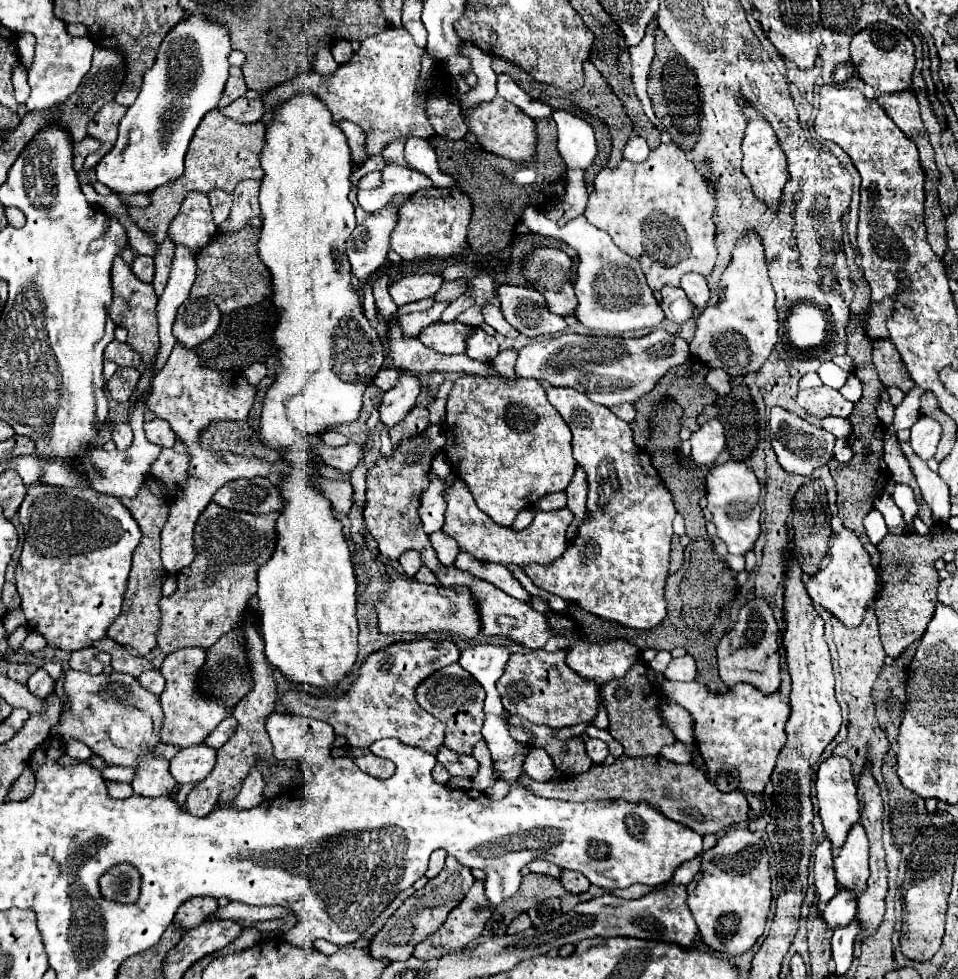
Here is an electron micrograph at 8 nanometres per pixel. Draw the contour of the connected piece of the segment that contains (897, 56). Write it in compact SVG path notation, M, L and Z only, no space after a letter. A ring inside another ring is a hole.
M884 22L870 24L852 38L850 54L860 78L866 84L870 84L876 92L900 92L912 86L912 72L916 64L914 44L898 28Z

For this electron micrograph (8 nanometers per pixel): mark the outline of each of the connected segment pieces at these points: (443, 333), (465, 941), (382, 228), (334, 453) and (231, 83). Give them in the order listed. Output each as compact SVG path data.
M434 322L432 326L426 326L418 338L424 342L424 346L440 352L440 354L462 354L466 344L466 336L470 332L470 326L460 322Z
M474 882L470 892L464 896L460 906L448 914L444 926L430 934L424 942L420 942L414 950L416 958L438 958L454 950L466 948L476 936L482 934L490 912L474 914L474 908L486 902L484 898L484 882Z
M352 186L352 192L350 192L350 202L354 204L356 208L356 228L354 232L350 234L348 242L346 242L346 254L348 254L348 260L350 260L350 266L352 266L352 274L360 280L366 280L374 270L378 270L386 258L388 258L388 250L390 250L390 234L392 230L396 228L396 222L398 222L398 210L400 206L398 204L390 204L382 210L376 210L376 212L366 212L358 200L356 200L356 194L358 194L358 188Z
M310 440L310 448L314 450L314 454L324 458L326 466L340 470L342 474L352 472L356 468L356 464L362 460L362 446L352 444L352 442L346 446L340 446L340 448L330 448L320 440Z
M230 68L230 78L226 82L226 90L222 94L222 100L218 104L218 108L226 108L228 104L232 104L236 98L244 96L248 92L248 86L244 82L244 76L242 76L242 70L240 68Z

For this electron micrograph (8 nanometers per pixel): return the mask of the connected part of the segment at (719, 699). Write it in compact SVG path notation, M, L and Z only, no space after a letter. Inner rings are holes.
M664 680L662 692L684 706L694 718L694 736L698 740L700 754L708 766L708 778L714 782L718 776L728 774L738 780L742 792L762 794L764 786L774 770L776 758L786 744L784 724L790 714L790 706L780 700L780 692L766 696L750 684L740 684L726 694L710 694L698 682L670 682Z

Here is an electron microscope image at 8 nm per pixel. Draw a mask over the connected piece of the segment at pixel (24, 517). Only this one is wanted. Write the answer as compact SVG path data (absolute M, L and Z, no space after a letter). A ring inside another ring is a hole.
M40 484L28 486L26 498L18 510L18 520L24 528L24 546L22 546L18 566L16 566L16 588L22 598L22 612L26 616L28 628L40 632L46 638L48 646L60 648L64 652L76 652L76 650L90 648L96 640L102 640L106 636L110 622L114 622L120 614L120 608L124 602L124 592L126 592L126 582L128 582L128 574L130 574L130 564L132 564L132 552L142 538L142 532L140 532L136 520L132 518L128 508L118 498L114 498L110 494L100 494L92 488L66 488L66 486L58 488L58 486L40 486Z

